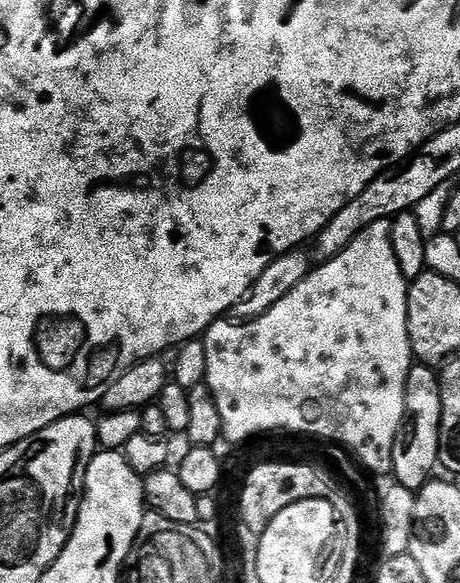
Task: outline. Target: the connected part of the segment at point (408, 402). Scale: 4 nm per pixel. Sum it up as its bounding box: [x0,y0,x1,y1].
[393,364,443,491]

